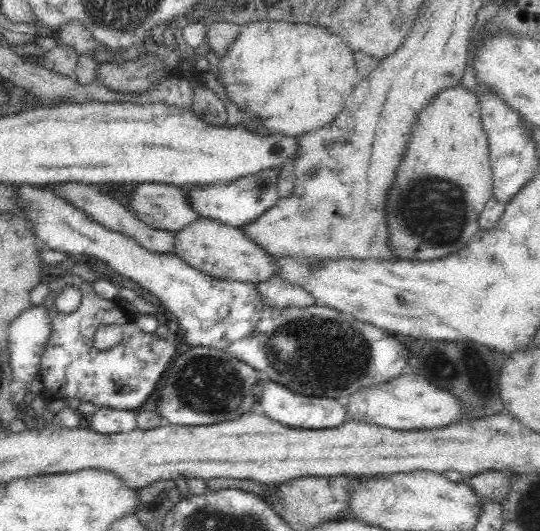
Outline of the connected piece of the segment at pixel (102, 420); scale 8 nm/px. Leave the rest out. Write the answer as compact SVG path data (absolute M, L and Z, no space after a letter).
M99 409L90 415L90 430L101 435L117 435L129 433L136 429L136 411L120 411L119 409Z

